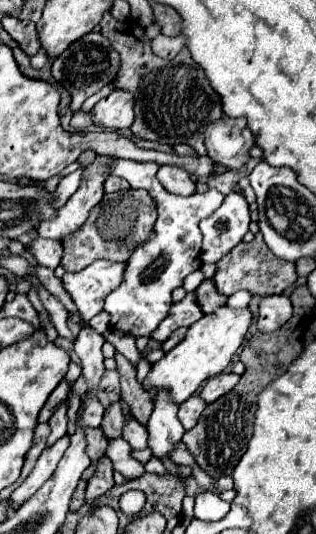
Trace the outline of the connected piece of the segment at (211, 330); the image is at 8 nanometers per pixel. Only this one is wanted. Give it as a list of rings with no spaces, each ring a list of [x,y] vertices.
[[[221,305],[213,313],[203,315],[199,321],[195,321],[189,327],[185,339],[173,351],[165,353],[165,357],[161,361],[153,363],[149,375],[143,381],[143,387],[145,389],[167,387],[171,391],[173,399],[177,403],[183,403],[187,397],[191,397],[199,389],[199,385],[205,379],[221,373],[231,363],[233,355],[239,351],[239,347],[245,341],[251,321],[253,321],[253,315],[251,315],[249,307],[233,309],[233,307]]]

